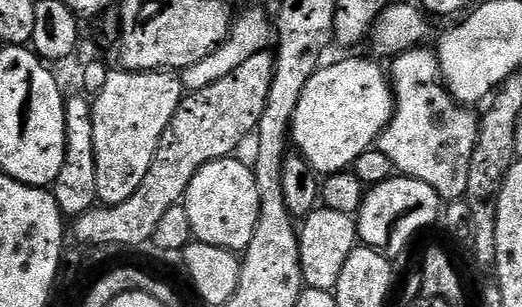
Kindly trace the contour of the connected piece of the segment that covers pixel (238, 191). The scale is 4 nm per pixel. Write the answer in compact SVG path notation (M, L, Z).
M227 158L208 162L192 178L184 203L188 210L188 222L192 222L194 240L200 244L211 244L227 252L245 252L260 214L260 190L256 190L253 167L239 158Z

